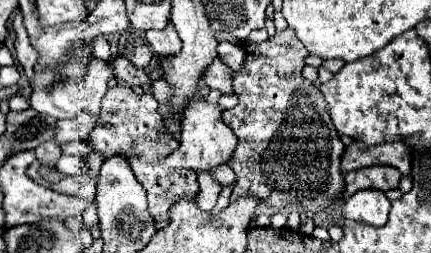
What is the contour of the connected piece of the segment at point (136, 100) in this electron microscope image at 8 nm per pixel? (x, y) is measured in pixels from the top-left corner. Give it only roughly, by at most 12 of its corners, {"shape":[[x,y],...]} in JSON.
{"shape":[[114,86],[88,142],[124,152],[156,226],[198,194],[194,172],[166,172],[178,148],[152,94]]}

